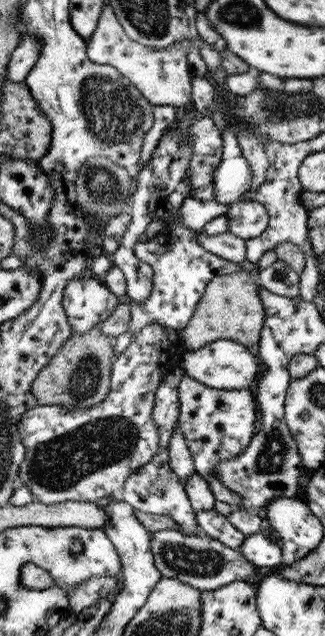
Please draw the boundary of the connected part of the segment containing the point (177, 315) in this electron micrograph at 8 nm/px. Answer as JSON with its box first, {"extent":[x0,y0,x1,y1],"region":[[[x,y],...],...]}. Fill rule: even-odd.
{"extent":[118,219,241,335],"region":[[[170,219],[155,237],[145,243],[137,243],[135,255],[152,267],[153,287],[146,302],[141,304],[131,301],[126,293],[118,298],[120,303],[129,306],[131,316],[128,331],[132,334],[135,335],[152,323],[162,324],[169,329],[183,330],[193,319],[197,304],[201,302],[209,283],[214,278],[241,270],[240,263],[230,262],[208,252],[197,239],[201,232],[202,230],[189,229],[180,219]]]}

